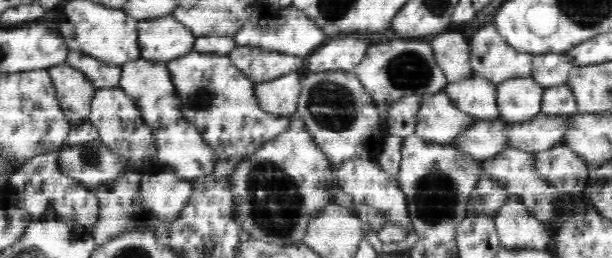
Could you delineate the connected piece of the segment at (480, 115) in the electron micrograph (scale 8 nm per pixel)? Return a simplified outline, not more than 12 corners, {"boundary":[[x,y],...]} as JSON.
{"boundary":[[471,73],[444,88],[461,112],[477,121],[500,111],[496,86]]}

